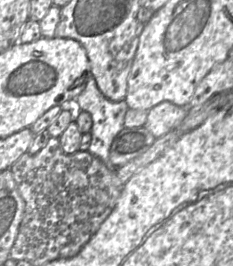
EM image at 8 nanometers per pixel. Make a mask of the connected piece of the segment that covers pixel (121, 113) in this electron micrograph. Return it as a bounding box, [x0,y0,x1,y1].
[74,76,129,164]

